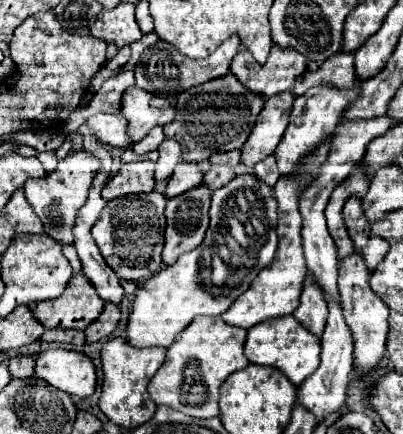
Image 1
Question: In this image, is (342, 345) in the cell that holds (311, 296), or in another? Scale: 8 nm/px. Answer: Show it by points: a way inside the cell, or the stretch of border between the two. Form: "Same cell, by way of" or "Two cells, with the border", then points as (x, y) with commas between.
Two cells, with the border (320, 338), (322, 338), (322, 335), (324, 334), (324, 329), (328, 318), (328, 306), (323, 294)

